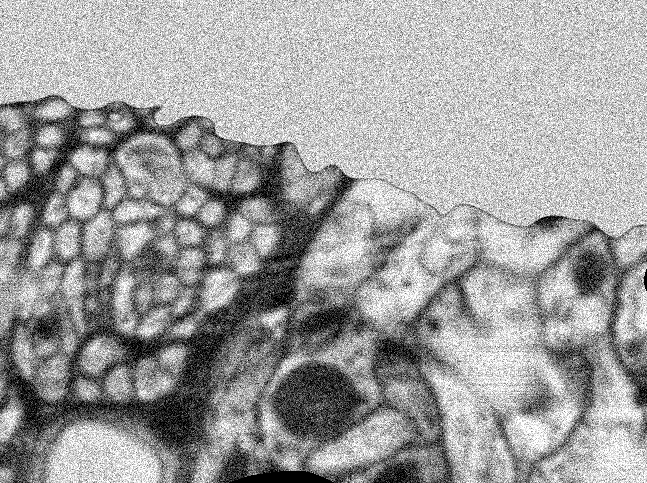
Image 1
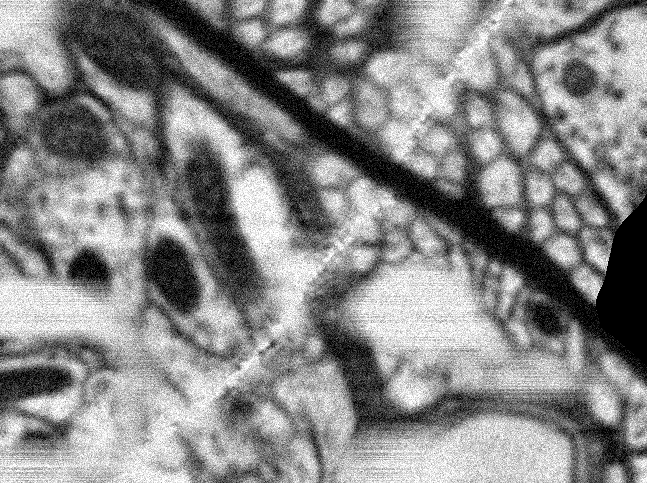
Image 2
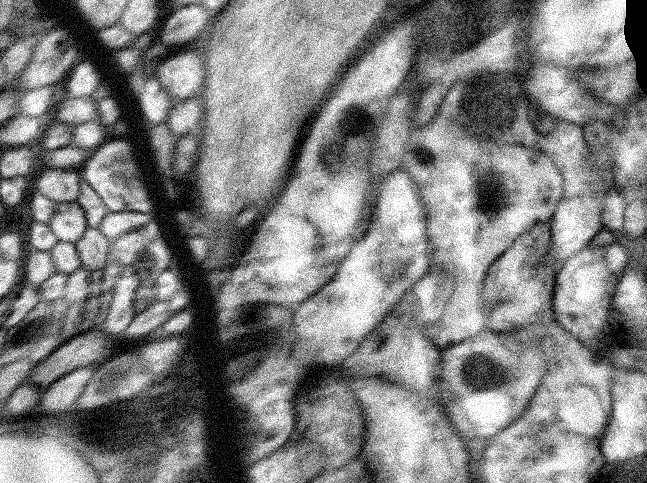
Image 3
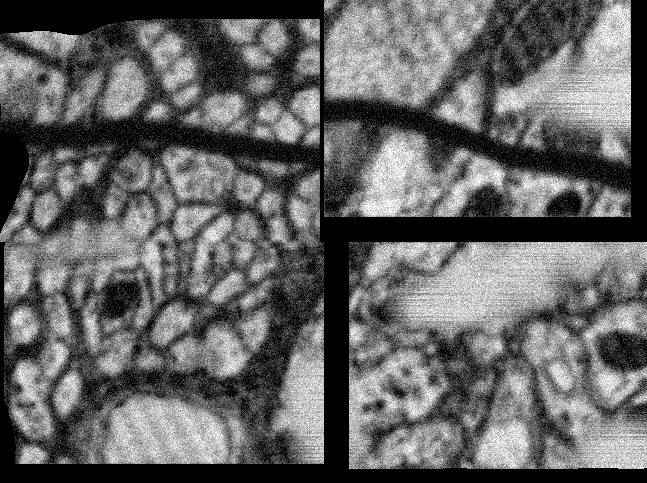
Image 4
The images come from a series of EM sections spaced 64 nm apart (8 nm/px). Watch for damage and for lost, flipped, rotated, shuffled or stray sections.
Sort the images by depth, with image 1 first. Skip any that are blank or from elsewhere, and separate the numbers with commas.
1, 3, 4, 2

